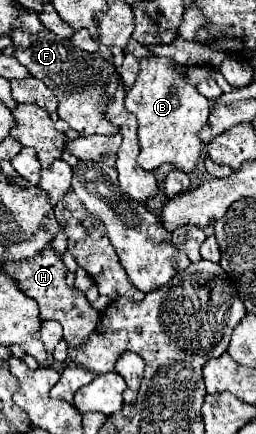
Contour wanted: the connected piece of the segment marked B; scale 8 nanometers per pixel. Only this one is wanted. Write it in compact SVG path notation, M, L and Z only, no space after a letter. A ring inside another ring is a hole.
M158 56L140 60L136 84L126 92L126 110L138 120L138 164L144 170L156 170L162 164L174 164L182 172L192 172L196 168L202 152L198 130L206 124L210 100L198 94L196 86L186 82L176 62Z

